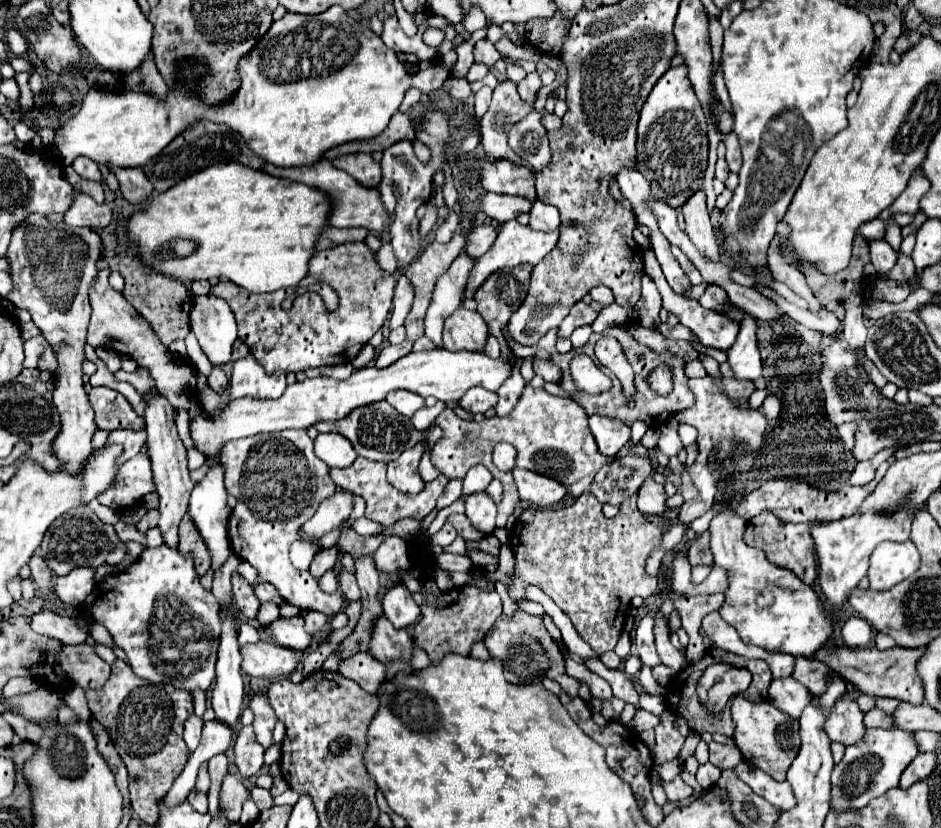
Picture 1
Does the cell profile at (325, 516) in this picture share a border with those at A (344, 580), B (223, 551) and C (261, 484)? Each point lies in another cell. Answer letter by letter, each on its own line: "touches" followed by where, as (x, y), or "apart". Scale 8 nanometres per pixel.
A: apart
B: apart
C: touches (313, 514)

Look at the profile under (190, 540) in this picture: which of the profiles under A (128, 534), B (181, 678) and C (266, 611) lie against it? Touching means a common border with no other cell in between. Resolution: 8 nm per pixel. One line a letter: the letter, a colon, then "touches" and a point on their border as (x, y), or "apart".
A: apart
B: touches (192, 560)
C: apart

